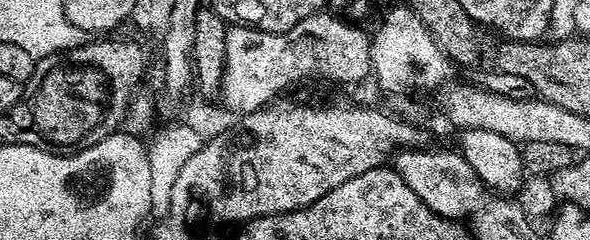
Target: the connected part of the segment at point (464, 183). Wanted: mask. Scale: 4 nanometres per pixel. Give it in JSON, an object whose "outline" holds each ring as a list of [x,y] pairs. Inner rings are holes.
{"outline":[[[419,147],[416,149],[399,150],[392,159],[392,167],[404,179],[404,183],[419,195],[421,201],[434,213],[441,215],[446,220],[464,221],[464,213],[468,211],[468,173],[475,171],[468,159],[461,152],[442,151]]]}

